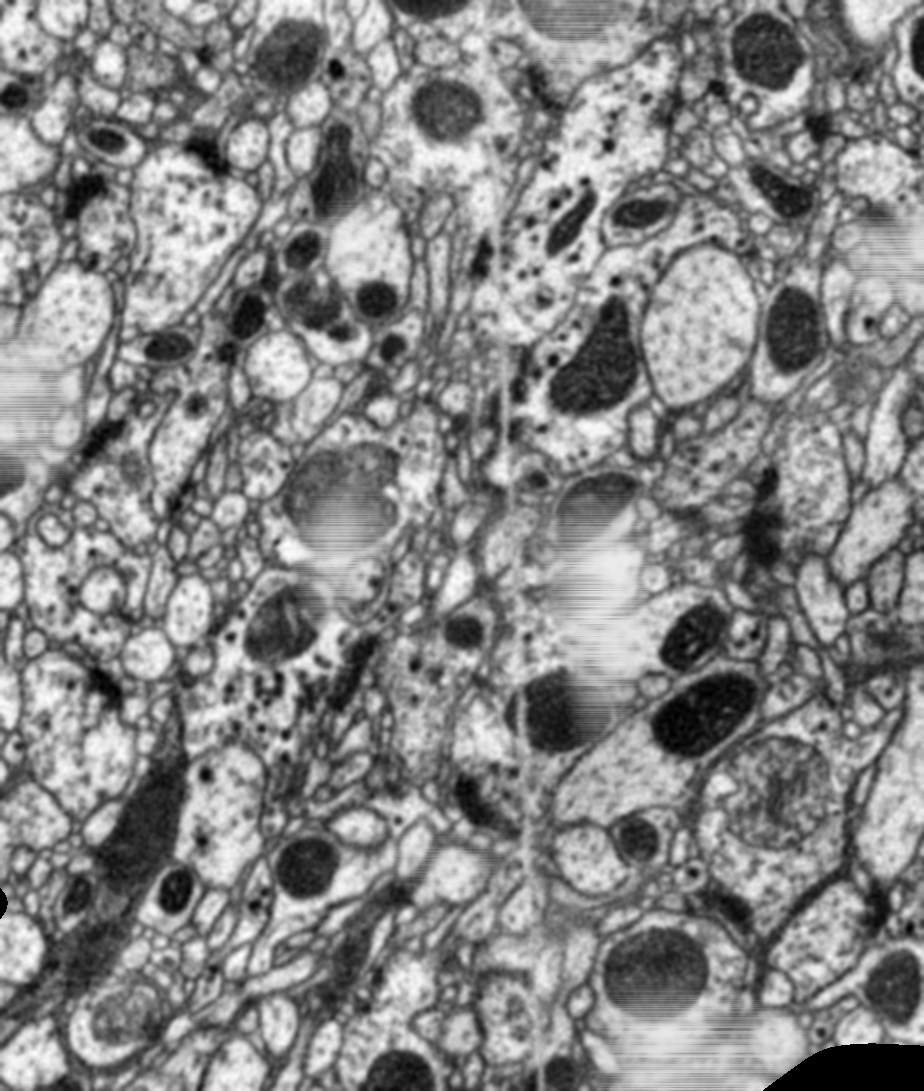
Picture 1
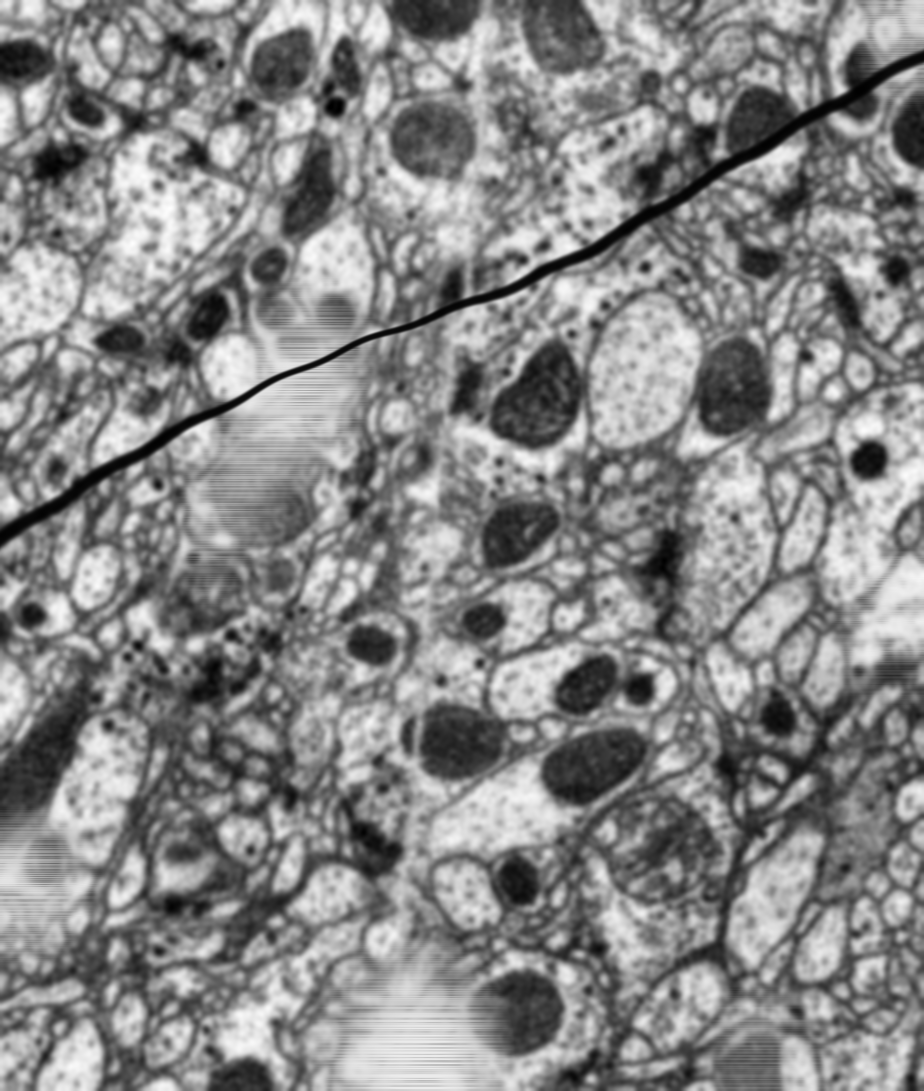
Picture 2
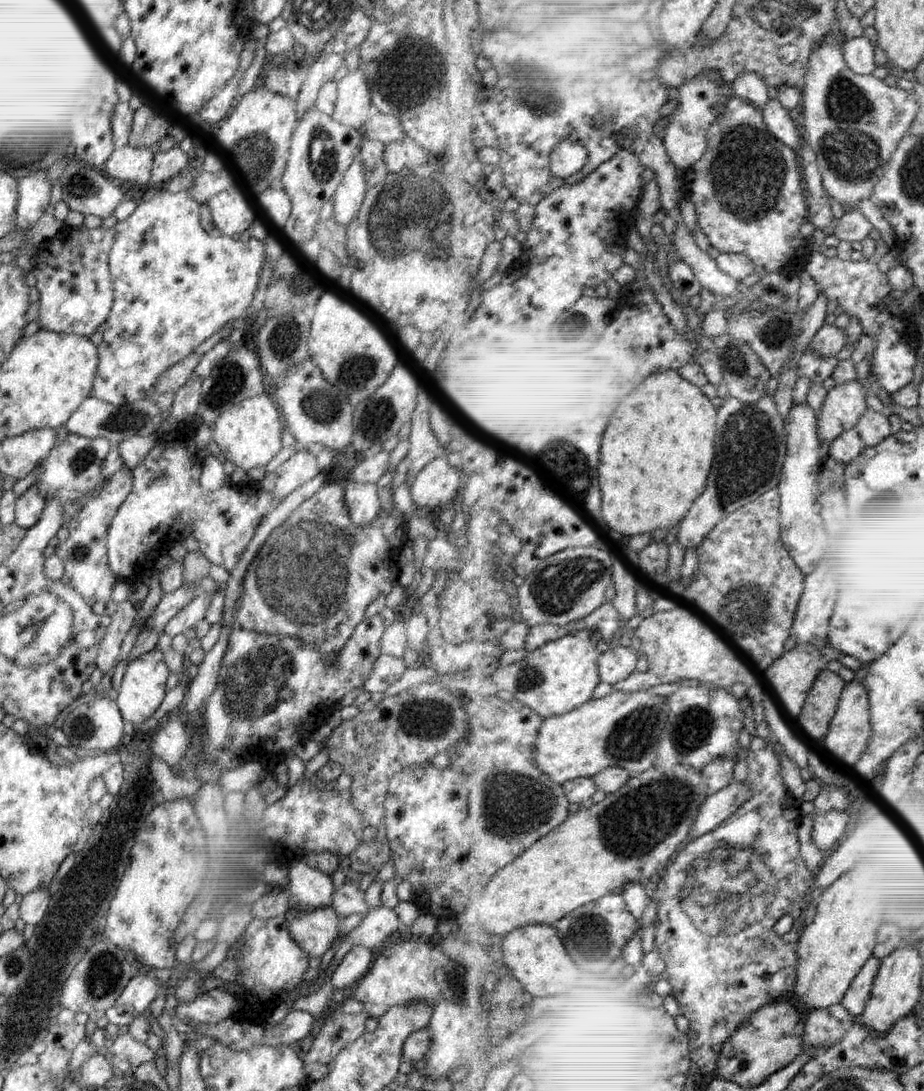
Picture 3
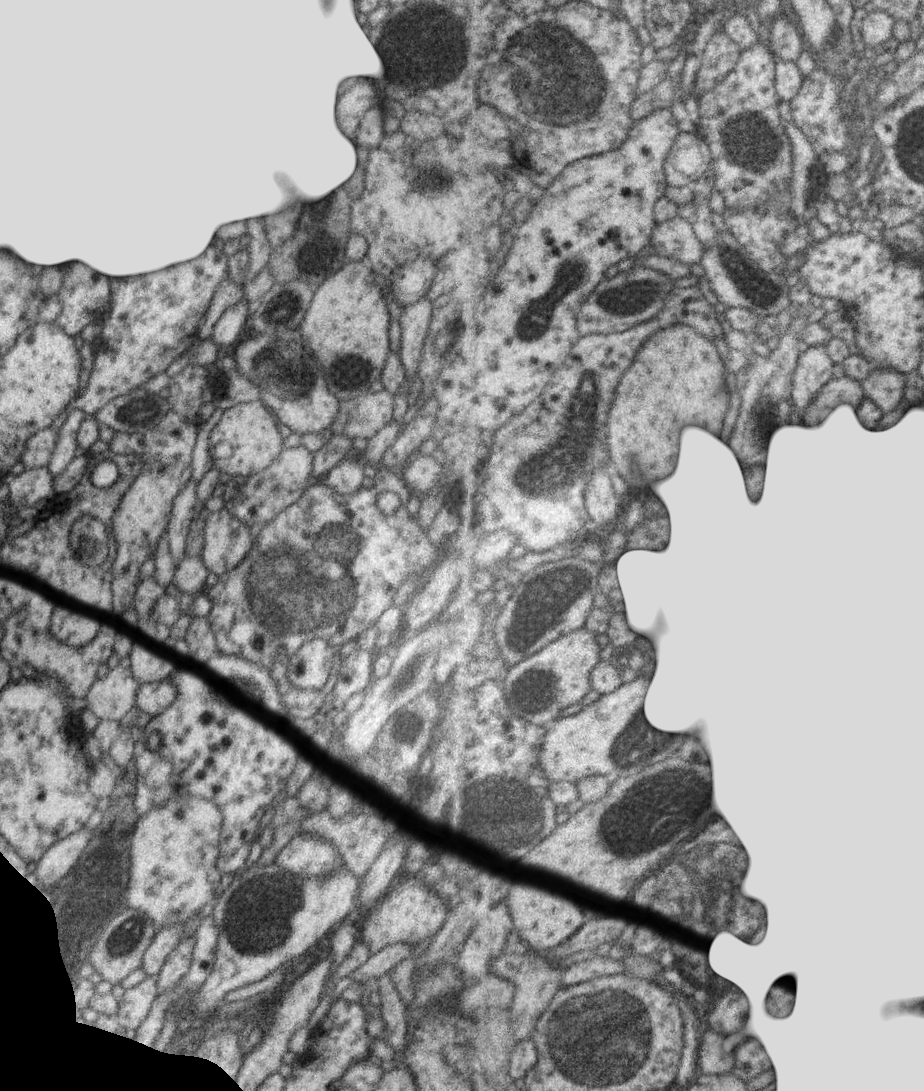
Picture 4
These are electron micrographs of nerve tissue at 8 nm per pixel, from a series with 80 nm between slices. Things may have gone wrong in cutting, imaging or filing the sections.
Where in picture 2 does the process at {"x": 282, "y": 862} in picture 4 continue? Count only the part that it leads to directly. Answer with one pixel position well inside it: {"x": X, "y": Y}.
{"x": 242, "y": 835}

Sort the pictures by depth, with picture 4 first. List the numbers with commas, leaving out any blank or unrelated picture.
4, 1, 2, 3

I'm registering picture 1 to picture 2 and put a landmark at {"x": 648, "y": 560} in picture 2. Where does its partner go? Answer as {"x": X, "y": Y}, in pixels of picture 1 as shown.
{"x": 726, "y": 510}

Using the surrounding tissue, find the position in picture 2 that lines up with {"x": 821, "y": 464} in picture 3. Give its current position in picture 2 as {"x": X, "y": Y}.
{"x": 804, "y": 407}

